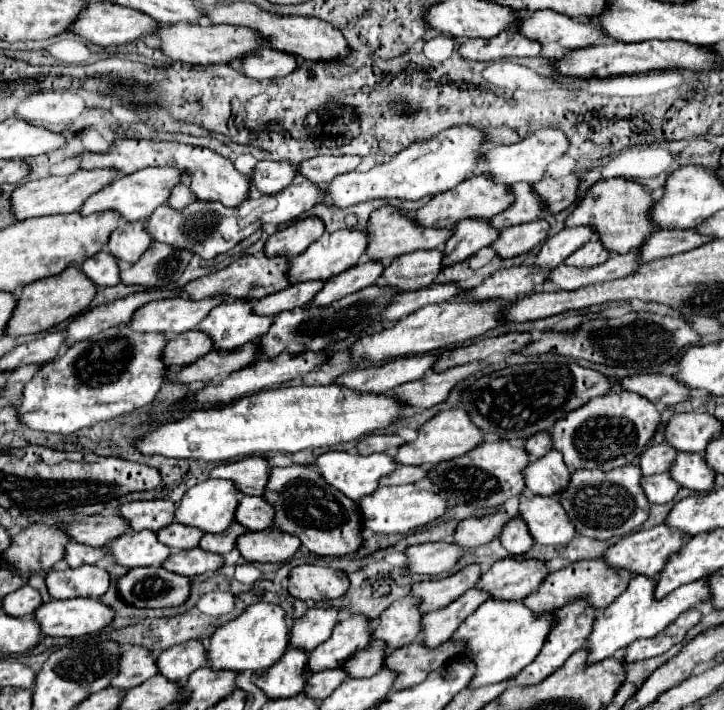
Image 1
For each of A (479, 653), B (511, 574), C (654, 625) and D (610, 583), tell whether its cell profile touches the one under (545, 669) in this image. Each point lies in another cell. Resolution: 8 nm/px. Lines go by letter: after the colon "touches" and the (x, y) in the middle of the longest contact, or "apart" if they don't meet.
A: touches (541, 647)
B: apart
C: touches (591, 629)
D: touches (579, 599)

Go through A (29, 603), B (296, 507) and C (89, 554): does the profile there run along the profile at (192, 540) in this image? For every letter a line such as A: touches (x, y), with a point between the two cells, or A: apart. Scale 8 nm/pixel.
A: apart
B: apart
C: apart

